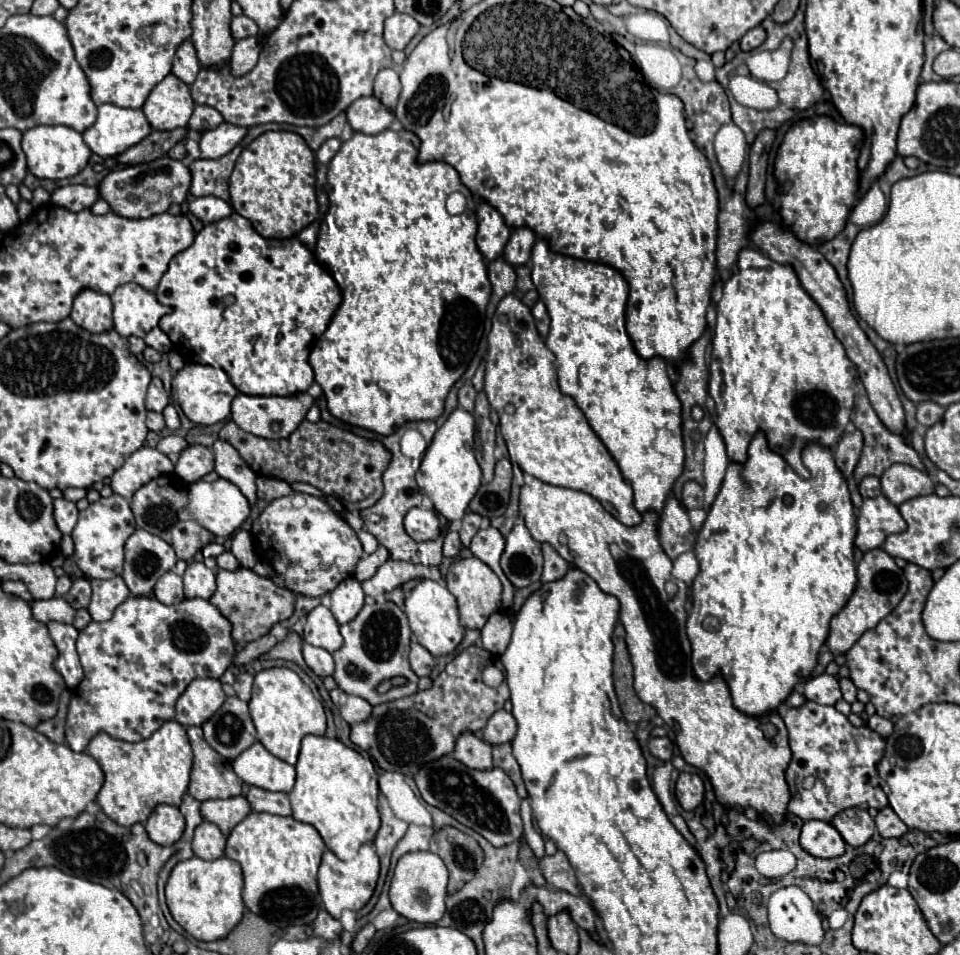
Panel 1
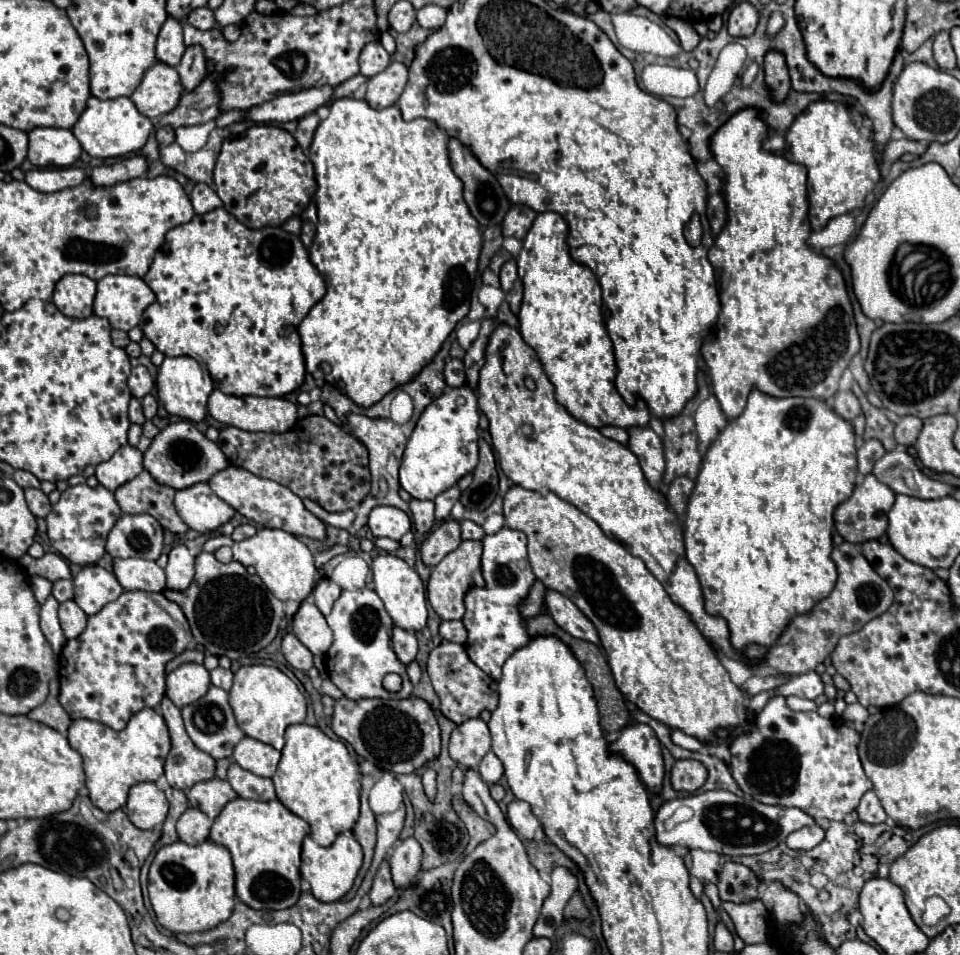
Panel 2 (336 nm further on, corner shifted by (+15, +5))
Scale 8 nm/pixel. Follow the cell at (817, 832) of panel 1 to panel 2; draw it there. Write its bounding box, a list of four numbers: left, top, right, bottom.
[786,825,824,851]

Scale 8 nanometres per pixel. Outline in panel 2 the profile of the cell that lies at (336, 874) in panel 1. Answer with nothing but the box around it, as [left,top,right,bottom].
[302,833,362,901]

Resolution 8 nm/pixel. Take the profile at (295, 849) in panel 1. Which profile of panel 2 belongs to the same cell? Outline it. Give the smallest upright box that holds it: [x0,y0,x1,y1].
[210,797,310,911]

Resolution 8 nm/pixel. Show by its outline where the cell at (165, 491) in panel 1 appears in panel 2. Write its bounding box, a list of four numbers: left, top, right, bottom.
[114,469,188,535]

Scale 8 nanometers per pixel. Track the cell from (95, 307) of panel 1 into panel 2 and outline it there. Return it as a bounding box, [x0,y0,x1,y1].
[54,275,96,319]

